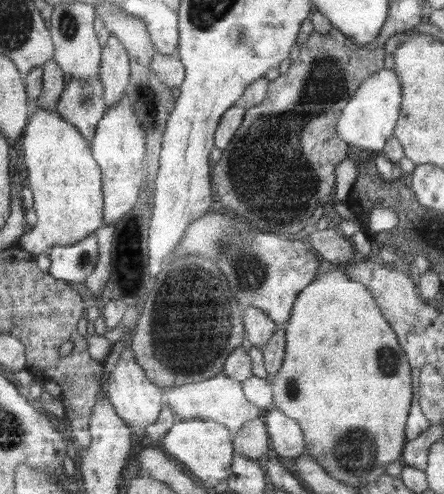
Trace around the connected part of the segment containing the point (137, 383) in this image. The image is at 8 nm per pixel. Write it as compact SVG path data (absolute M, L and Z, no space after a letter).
M132 347L123 352L119 364L111 373L107 392L111 397L111 402L115 405L115 410L134 429L148 430L152 424L160 419L160 415L163 415L163 409L167 406L164 388L148 377L146 370L139 364Z

